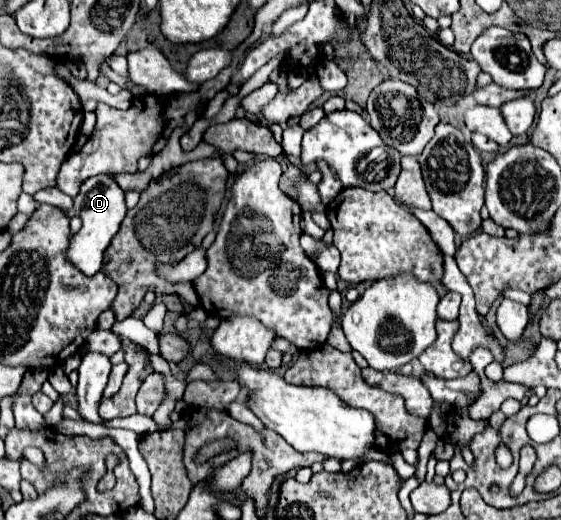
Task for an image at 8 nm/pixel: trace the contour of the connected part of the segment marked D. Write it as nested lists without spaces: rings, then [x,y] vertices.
[[[104,173],[104,175],[90,177],[90,179],[86,179],[82,183],[80,193],[74,199],[74,209],[66,211],[66,213],[68,213],[68,217],[72,217],[74,213],[78,213],[82,217],[82,229],[72,237],[70,249],[68,249],[68,257],[78,269],[82,269],[82,273],[94,275],[102,267],[102,253],[110,245],[112,237],[118,233],[120,223],[122,223],[122,219],[126,215],[124,191],[116,183],[114,175],[106,175]]]

